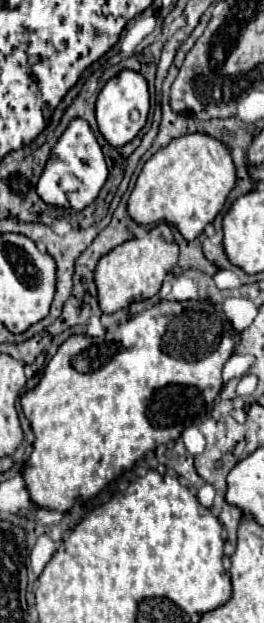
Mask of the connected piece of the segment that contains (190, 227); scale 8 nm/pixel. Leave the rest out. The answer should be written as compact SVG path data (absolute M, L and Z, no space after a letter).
M206 133L184 135L146 161L130 195L128 213L136 223L172 223L184 239L192 241L224 209L234 185L236 173L230 149L214 137L206 137Z

